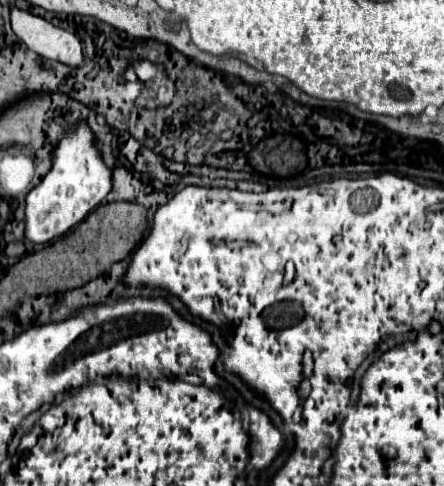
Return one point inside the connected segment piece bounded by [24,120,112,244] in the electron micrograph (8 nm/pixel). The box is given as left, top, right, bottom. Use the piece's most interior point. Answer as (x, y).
(79, 179)

